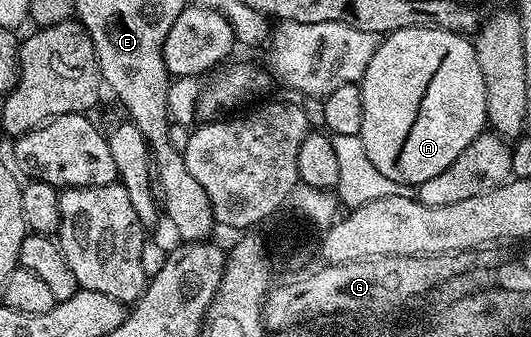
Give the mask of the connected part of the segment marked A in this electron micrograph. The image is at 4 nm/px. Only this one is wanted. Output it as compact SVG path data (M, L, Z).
M437 26L393 30L379 41L360 85L364 150L381 175L400 184L416 188L424 184L424 180L440 176L440 172L487 129L484 72L480 72L480 60L476 60L473 41L453 30Z

